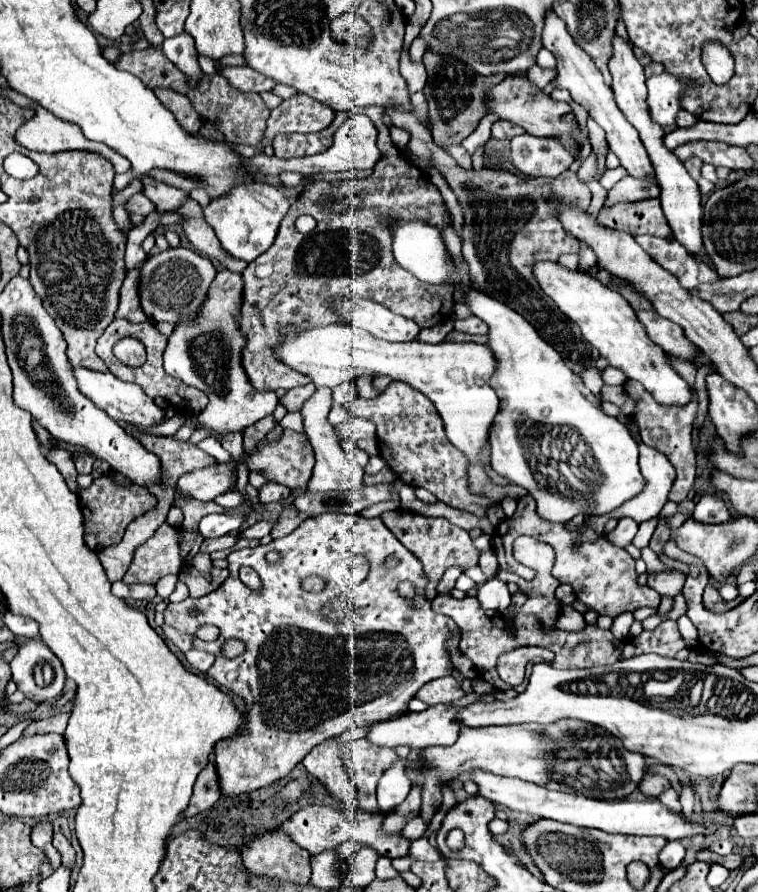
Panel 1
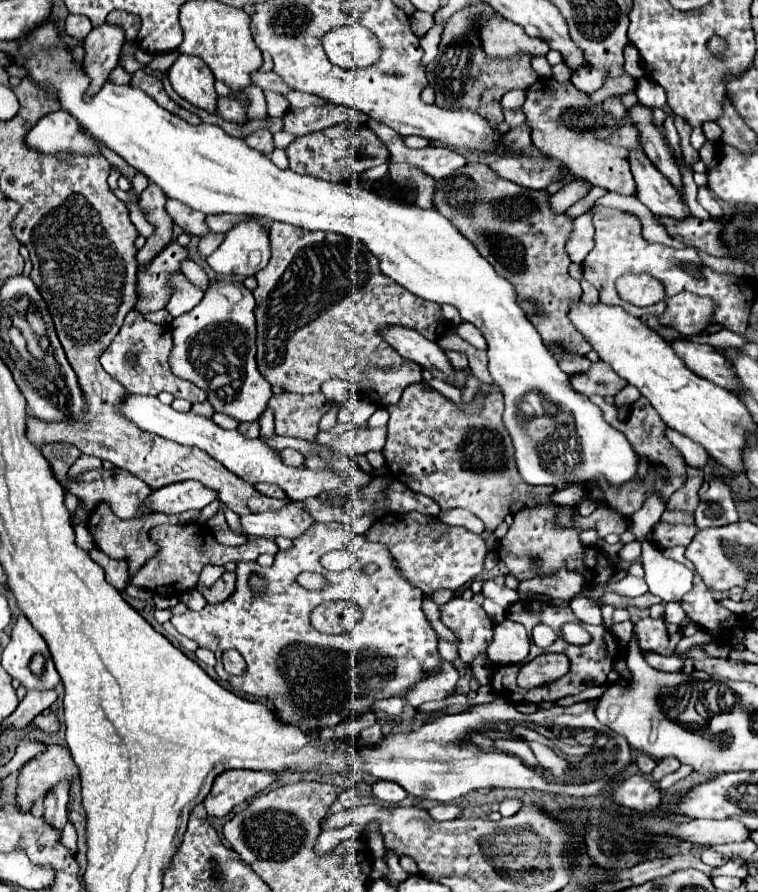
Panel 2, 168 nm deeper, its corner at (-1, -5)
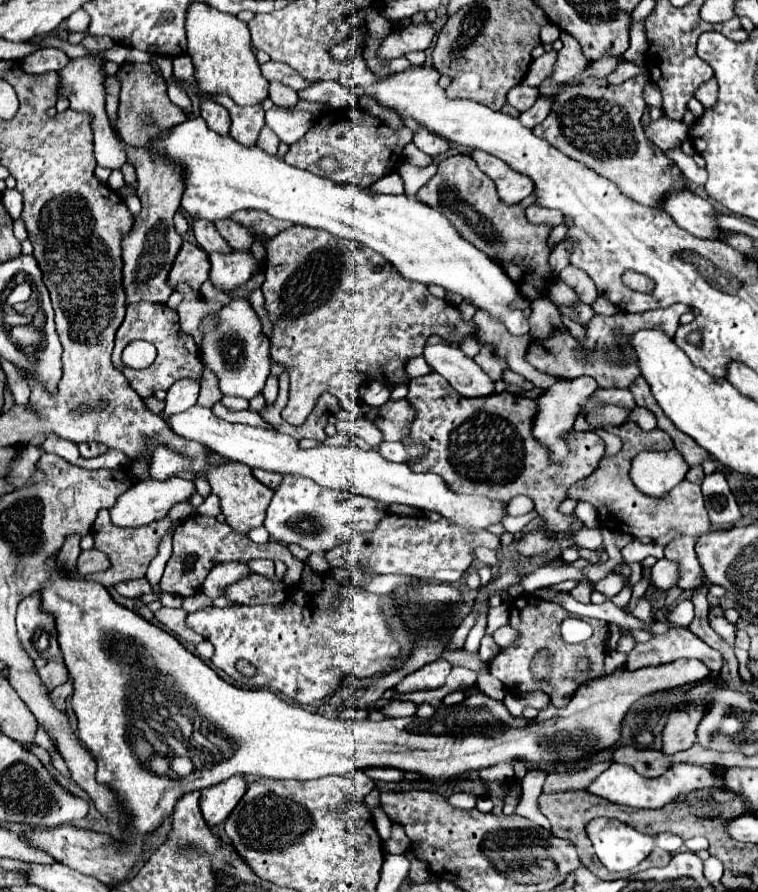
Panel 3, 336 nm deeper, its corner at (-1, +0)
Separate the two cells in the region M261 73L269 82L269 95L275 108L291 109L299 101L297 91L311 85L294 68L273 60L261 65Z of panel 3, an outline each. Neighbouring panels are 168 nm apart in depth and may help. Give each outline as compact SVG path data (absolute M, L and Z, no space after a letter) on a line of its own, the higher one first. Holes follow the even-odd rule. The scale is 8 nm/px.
M273 60L261 65L261 73L268 82L282 83L282 85L286 85L296 92L311 85L309 81L306 81L299 73L296 73L294 68Z
M269 82L268 97L274 102L275 108L291 109L299 101L298 94L294 89L277 82Z

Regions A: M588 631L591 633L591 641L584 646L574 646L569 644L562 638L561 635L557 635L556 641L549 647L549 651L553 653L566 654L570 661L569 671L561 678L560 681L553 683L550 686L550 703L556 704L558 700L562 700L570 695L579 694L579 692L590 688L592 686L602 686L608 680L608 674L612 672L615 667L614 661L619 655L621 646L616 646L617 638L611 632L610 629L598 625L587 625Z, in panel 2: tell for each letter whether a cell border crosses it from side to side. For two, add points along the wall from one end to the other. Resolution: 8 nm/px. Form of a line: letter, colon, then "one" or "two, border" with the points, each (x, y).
A: one

